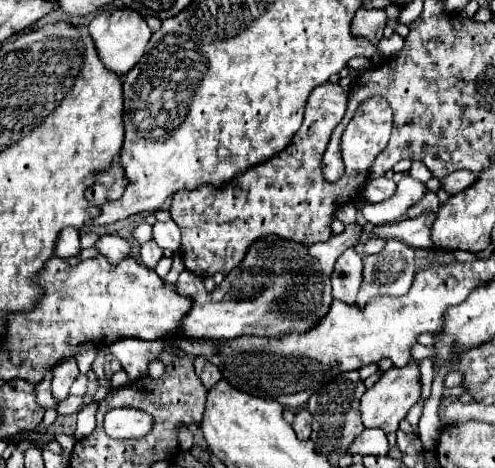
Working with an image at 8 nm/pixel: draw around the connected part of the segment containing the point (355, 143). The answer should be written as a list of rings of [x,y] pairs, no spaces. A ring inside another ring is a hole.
[[[338,83],[320,85],[308,97],[302,127],[292,137],[290,145],[282,153],[278,153],[278,157],[272,157],[270,161],[256,165],[254,169],[250,169],[250,173],[242,173],[242,177],[236,177],[234,181],[230,181],[230,185],[226,185],[226,189],[210,189],[210,187],[202,187],[196,191],[182,189],[174,195],[170,213],[172,213],[172,219],[178,223],[178,227],[182,229],[182,261],[190,273],[194,273],[198,277],[210,277],[218,271],[230,273],[234,267],[240,265],[250,241],[254,241],[262,235],[268,235],[268,233],[276,233],[284,239],[298,241],[304,245],[314,245],[318,241],[330,239],[330,235],[332,235],[330,223],[334,219],[338,205],[362,195],[362,189],[368,179],[368,169],[370,169],[372,161],[376,159],[376,155],[386,147],[386,143],[390,139],[390,129],[392,129],[392,109],[390,109],[388,101],[384,97],[372,99],[372,107],[376,103],[374,109],[370,105],[362,107],[362,109],[368,109],[364,115],[360,115],[364,119],[364,125],[360,119],[360,127],[346,127],[346,131],[344,131],[342,159],[346,165],[346,173],[336,183],[324,181],[322,153],[330,141],[332,129],[340,123],[340,119],[346,111],[346,97],[348,97],[348,91],[342,89]]]

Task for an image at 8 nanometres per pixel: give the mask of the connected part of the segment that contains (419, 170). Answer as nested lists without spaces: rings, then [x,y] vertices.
[[[412,161],[412,167],[410,167],[410,177],[414,177],[414,179],[418,179],[420,183],[426,183],[430,177],[432,177],[432,173],[430,173],[430,169],[426,167],[426,165],[422,165],[420,161]]]

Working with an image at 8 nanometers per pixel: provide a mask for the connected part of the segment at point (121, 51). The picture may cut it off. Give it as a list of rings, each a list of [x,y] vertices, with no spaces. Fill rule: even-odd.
[[[126,5],[104,7],[92,19],[92,23],[88,25],[88,31],[96,43],[96,49],[98,49],[98,55],[102,57],[102,63],[108,69],[116,71],[118,75],[126,75],[142,59],[142,55],[146,53],[146,45],[150,41],[150,35],[152,35],[150,27],[146,25],[146,19],[138,11],[134,11]]]

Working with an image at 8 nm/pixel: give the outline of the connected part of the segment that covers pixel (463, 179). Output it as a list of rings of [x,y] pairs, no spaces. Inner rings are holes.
[[[456,171],[456,173],[450,173],[450,177],[444,177],[440,179],[440,187],[448,193],[448,195],[454,195],[462,189],[466,189],[468,185],[472,185],[476,179],[474,173],[466,173],[466,171]]]

